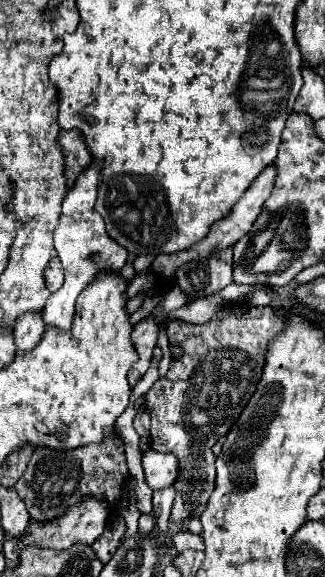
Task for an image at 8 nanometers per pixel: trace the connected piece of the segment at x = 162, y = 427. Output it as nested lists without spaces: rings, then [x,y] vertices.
[[[239,303],[221,305],[205,325],[191,325],[179,319],[167,323],[169,343],[179,345],[183,355],[173,359],[167,375],[147,391],[143,407],[151,417],[151,447],[179,457],[177,497],[171,511],[173,523],[203,513],[215,487],[215,455],[211,447],[229,433],[253,397],[265,365],[267,345],[283,329],[285,321],[273,307]]]

